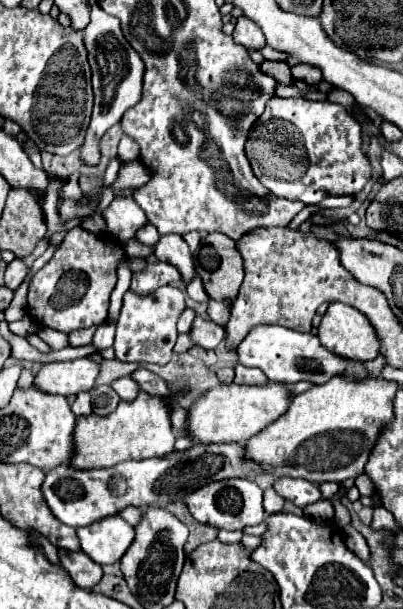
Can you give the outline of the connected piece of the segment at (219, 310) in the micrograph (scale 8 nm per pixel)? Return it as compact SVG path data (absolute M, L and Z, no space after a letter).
M210 301L208 303L208 315L214 323L218 323L220 327L226 327L224 323L228 323L228 317L230 317L230 307L224 305L224 303L216 303L216 301Z

